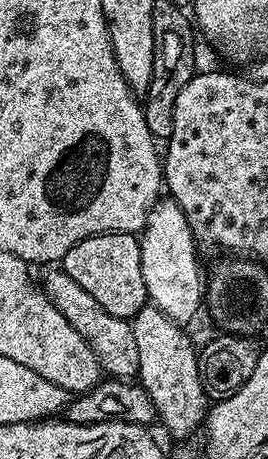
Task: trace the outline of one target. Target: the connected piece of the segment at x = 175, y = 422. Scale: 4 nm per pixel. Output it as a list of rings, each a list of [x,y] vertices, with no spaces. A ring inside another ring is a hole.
[[[148,303],[132,319],[132,335],[140,354],[137,380],[154,404],[157,420],[174,433],[194,433],[203,428],[208,412],[208,390],[198,370],[198,349],[181,324]]]

